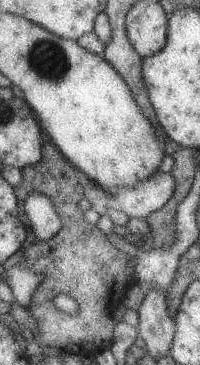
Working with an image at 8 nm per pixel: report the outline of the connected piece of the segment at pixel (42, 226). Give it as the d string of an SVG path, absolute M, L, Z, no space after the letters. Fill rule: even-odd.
M29 192L23 201L23 208L29 220L30 229L42 241L50 239L62 228L61 219L49 197L41 192Z

